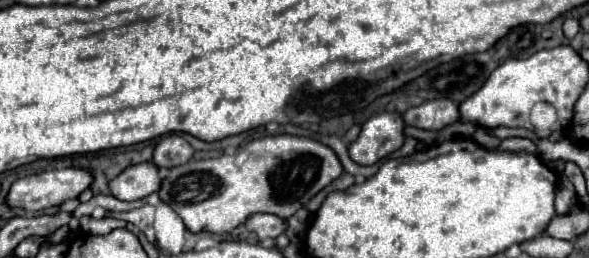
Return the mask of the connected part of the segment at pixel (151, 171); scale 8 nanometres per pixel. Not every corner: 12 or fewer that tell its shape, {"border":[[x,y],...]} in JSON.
{"border":[[153,163],[121,171],[109,191],[121,201],[145,199],[161,185]]}

